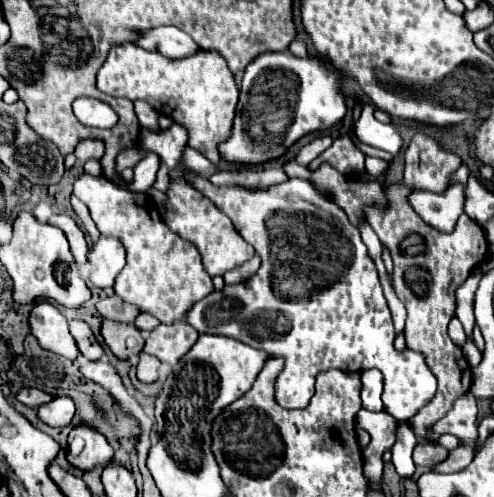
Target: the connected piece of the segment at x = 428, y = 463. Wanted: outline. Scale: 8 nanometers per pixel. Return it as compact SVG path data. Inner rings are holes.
M427 441L417 443L415 445L415 465L435 469L437 463L441 463L447 457L447 453L449 451L441 445L433 445L433 443L427 443Z

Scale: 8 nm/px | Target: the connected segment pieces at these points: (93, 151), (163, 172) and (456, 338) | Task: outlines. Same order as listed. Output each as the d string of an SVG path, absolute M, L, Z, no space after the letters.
M85 139L78 143L74 154L77 162L84 164L87 159L101 159L105 147L103 147L103 141L101 139Z
M161 165L159 173L157 173L157 181L155 181L155 185L153 185L153 187L155 187L155 189L159 189L159 191L167 191L169 183L171 183L169 169L167 169L167 165Z
M453 319L453 321L449 323L449 337L456 345L461 345L461 343L465 341L465 333L463 333L461 321Z

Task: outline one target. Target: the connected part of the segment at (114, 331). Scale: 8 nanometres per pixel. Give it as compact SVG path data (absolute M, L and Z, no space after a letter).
M103 319L101 335L103 335L107 347L119 359L127 359L131 353L141 353L143 345L145 345L141 331L137 331L137 327L133 323L125 325L125 323Z

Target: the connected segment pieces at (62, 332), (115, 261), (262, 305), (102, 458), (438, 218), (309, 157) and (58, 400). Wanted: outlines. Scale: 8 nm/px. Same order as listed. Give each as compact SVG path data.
M39 301L33 307L29 325L31 325L31 333L37 337L43 349L63 355L67 359L75 359L79 355L75 339L67 327L67 319L49 301Z
M101 237L89 251L89 263L93 265L91 283L95 287L113 287L115 277L125 267L125 249L119 239Z
M189 171L185 173L185 179L199 193L209 197L223 213L227 213L239 235L263 257L263 263L253 277L235 285L225 285L223 291L213 291L205 299L197 301L185 321L199 333L221 333L245 341L247 345L255 345L257 349L267 349L273 357L283 357L285 369L277 377L279 405L289 409L309 405L315 389L315 377L327 369L347 373L379 369L383 373L383 407L397 421L409 421L429 399L433 399L437 391L435 375L427 367L423 353L413 349L395 349L391 311L387 307L375 263L361 241L359 229L347 219L345 211L331 201L331 197L307 179L287 179L285 183L271 185L267 189L249 189L243 185L217 187L211 185L207 177L199 177Z
M75 425L69 433L69 447L81 447L79 453L71 453L67 455L69 463L73 467L79 467L83 471L93 469L93 465L107 465L113 457L113 447L109 445L109 441L105 439L105 435L101 435L99 431L95 431L89 425Z
M455 183L447 189L447 193L433 191L415 191L409 197L415 213L433 229L441 233L451 233L459 215L463 213L465 203L465 185Z
M325 135L325 137L317 137L313 139L311 143L307 143L305 147L299 149L295 161L301 163L301 165L309 165L315 157L318 157L323 151L328 149L333 143L333 137L331 135Z
M55 397L51 403L39 407L39 419L51 427L65 427L71 423L75 405L71 397Z

